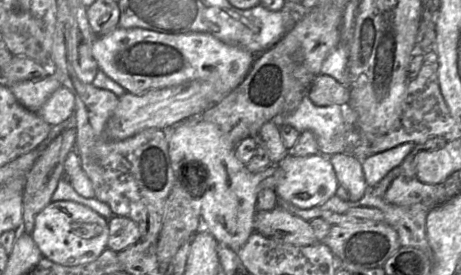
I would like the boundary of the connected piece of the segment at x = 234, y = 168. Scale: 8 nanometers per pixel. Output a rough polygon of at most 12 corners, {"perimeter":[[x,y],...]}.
{"perimeter":[[199,117],[163,130],[178,180],[198,162],[202,222],[237,252],[258,194],[284,172],[250,172],[220,128]]}

